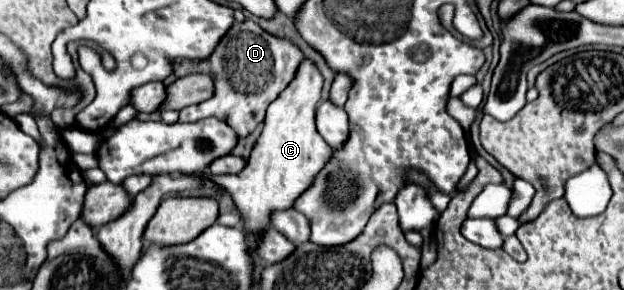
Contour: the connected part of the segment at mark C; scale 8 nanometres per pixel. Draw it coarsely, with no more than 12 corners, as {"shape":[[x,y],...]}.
{"shape":[[302,59],[228,189],[256,237],[330,157],[314,111],[324,77]]}

